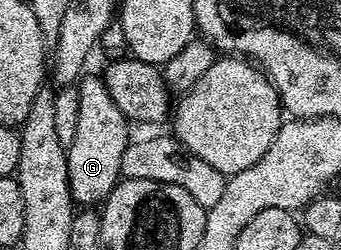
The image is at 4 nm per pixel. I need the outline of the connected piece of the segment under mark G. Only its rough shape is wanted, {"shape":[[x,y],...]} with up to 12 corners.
{"shape":[[84,74],[78,139],[66,144],[72,200],[99,205],[121,178],[129,120]]}

